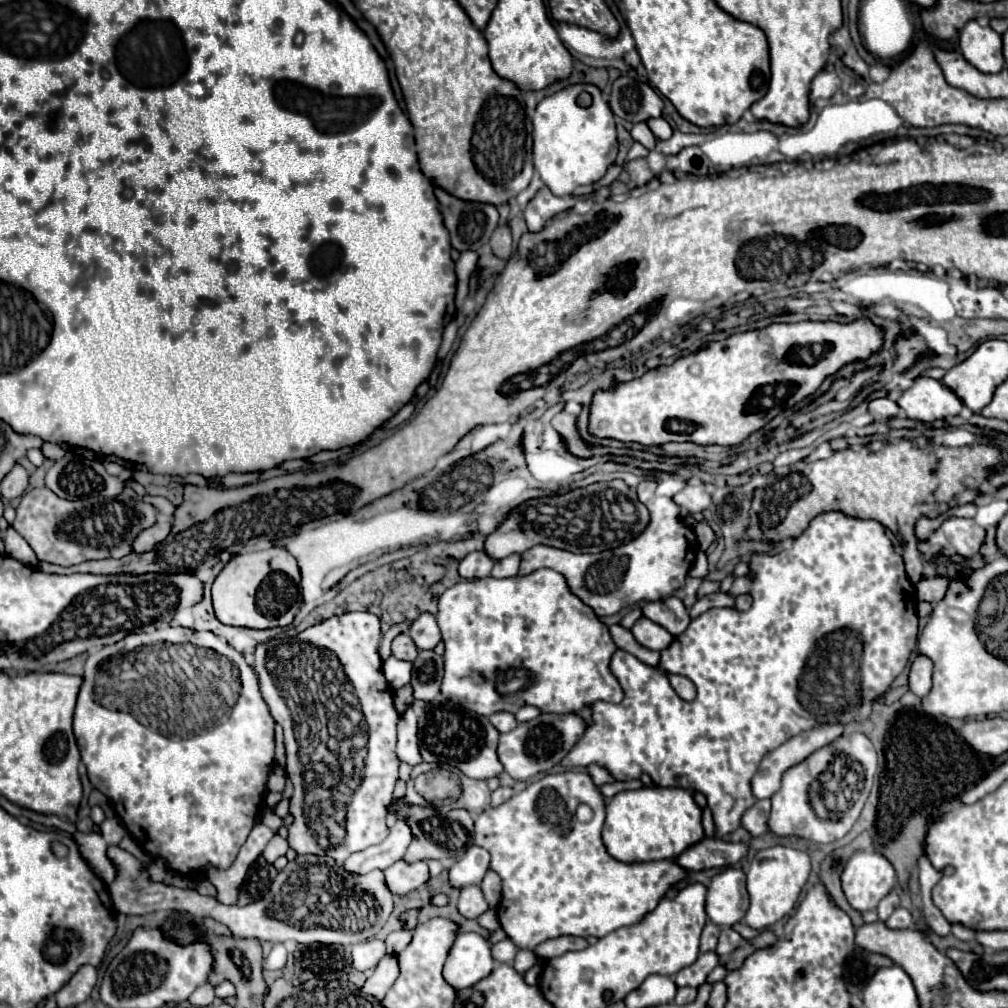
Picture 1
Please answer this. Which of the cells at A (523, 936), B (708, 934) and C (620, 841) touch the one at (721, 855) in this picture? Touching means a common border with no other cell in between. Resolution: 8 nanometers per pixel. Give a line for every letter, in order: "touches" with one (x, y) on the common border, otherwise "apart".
A: touches (681, 865)
B: apart
C: touches (689, 847)

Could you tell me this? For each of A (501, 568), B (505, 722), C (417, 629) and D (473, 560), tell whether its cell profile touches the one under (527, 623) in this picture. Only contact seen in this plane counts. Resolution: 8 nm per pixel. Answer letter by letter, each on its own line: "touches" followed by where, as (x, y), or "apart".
A: touches (504, 577)
B: touches (501, 711)
C: touches (438, 627)
D: touches (476, 578)

